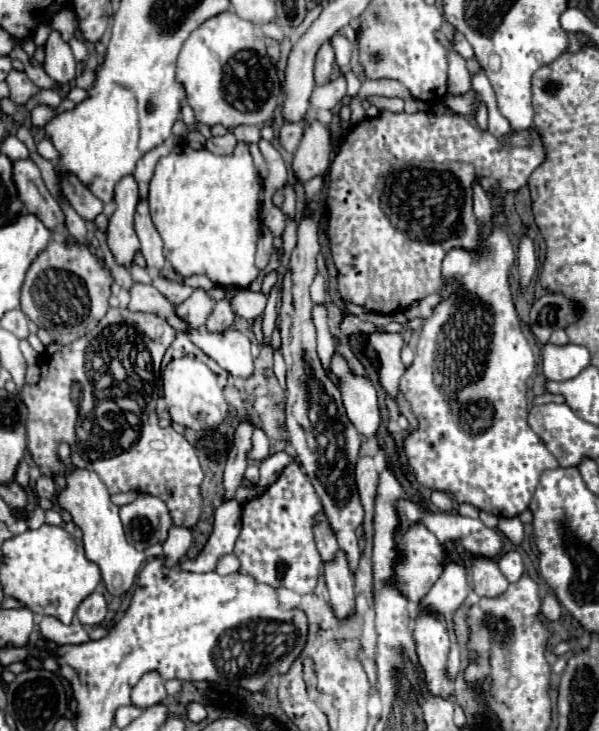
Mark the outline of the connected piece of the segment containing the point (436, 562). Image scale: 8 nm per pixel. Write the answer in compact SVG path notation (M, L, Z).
M423 524L411 526L405 536L397 540L397 564L393 566L393 572L397 572L397 580L401 580L401 592L409 596L409 602L419 602L429 592L443 572L443 560L445 552L441 542Z

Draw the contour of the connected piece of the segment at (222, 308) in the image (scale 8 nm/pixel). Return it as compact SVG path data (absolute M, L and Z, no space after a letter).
M225 298L225 300L219 300L219 302L215 304L213 314L207 318L205 328L207 328L209 332L221 332L221 330L227 330L227 328L233 324L233 320L235 320L235 312L233 312L229 300Z

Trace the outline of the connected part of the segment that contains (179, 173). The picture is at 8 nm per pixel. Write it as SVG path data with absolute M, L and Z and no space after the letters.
M237 142L233 154L217 156L209 150L177 146L157 162L149 206L151 218L165 242L165 258L177 274L205 274L217 286L245 288L257 276L255 250L261 232L261 178L253 166L249 146Z

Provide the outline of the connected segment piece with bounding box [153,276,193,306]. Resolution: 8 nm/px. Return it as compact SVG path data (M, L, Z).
M155 276L155 278L153 278L153 286L155 286L163 296L167 296L175 306L181 304L183 300L187 300L187 298L191 296L191 292L193 292L193 288L189 288L189 286L185 286L185 284L179 284L179 282L173 282L173 280L167 280L167 278L163 278L163 276Z

